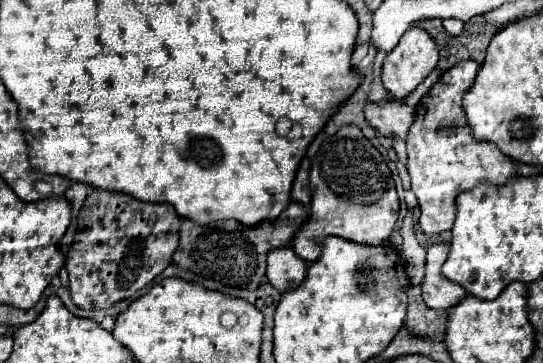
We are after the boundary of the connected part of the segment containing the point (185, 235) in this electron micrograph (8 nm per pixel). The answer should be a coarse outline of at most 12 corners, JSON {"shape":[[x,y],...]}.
{"shape":[[308,209],[246,227],[182,221],[172,261],[224,285],[256,289],[266,255],[288,247]]}

